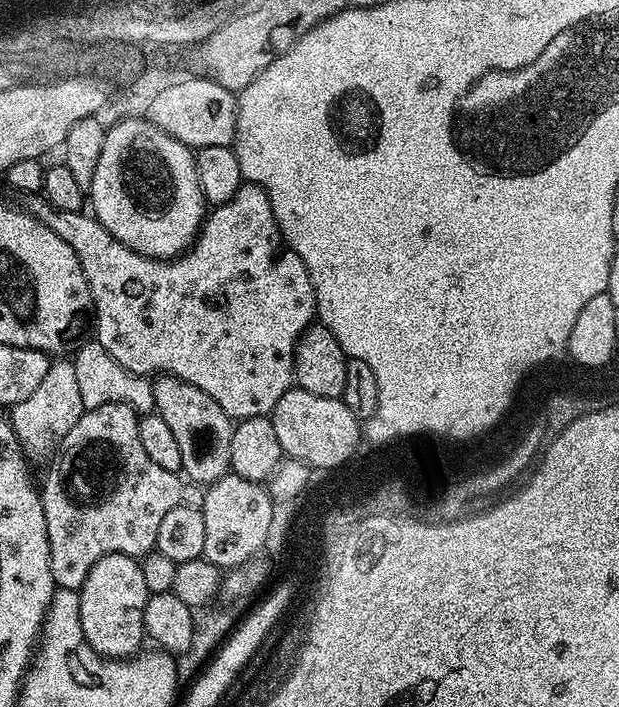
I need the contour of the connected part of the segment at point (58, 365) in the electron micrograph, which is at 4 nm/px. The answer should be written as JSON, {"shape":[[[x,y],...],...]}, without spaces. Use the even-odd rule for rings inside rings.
{"shape":[[[66,358],[53,361],[42,378],[41,385],[25,401],[13,405],[8,414],[16,440],[19,441],[25,457],[32,462],[47,461],[62,438],[74,428],[78,418],[86,411],[77,385],[76,368],[73,361],[64,359]]]}

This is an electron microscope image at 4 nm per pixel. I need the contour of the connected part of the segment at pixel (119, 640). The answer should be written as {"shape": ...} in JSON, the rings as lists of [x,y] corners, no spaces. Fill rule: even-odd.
{"shape":[[[104,554],[90,566],[86,582],[79,588],[80,621],[86,642],[99,656],[122,660],[135,656],[145,643],[142,614],[150,595],[142,578],[140,560],[126,554]]]}

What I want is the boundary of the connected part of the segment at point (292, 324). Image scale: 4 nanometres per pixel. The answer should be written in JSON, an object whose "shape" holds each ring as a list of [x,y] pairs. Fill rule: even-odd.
{"shape":[[[241,183],[238,194],[234,194],[234,198],[230,198],[230,202],[215,205],[211,209],[195,244],[179,258],[170,260],[152,260],[149,256],[143,256],[122,246],[122,242],[118,242],[118,238],[114,238],[107,232],[96,221],[95,216],[87,211],[58,210],[40,194],[25,195],[23,200],[23,211],[29,212],[31,216],[38,218],[46,226],[50,226],[50,230],[54,230],[54,234],[58,234],[58,238],[62,238],[62,242],[66,242],[66,246],[70,246],[70,250],[74,250],[92,295],[94,328],[96,324],[94,338],[102,344],[106,354],[110,358],[114,358],[118,366],[142,377],[152,378],[157,374],[163,374],[178,378],[182,382],[190,382],[190,386],[198,386],[198,390],[206,390],[206,394],[210,394],[210,398],[214,398],[214,402],[218,402],[218,406],[222,406],[222,410],[226,410],[226,414],[236,422],[249,420],[255,416],[268,416],[274,410],[274,406],[278,406],[278,398],[282,398],[282,394],[286,394],[288,389],[293,387],[292,371],[296,357],[296,343],[300,341],[300,335],[307,330],[309,324],[313,323],[316,316],[316,295],[314,285],[310,282],[309,273],[302,260],[298,258],[296,249],[288,247],[284,235],[280,233],[280,221],[274,218],[270,198],[265,194],[263,188],[256,184]]]}

